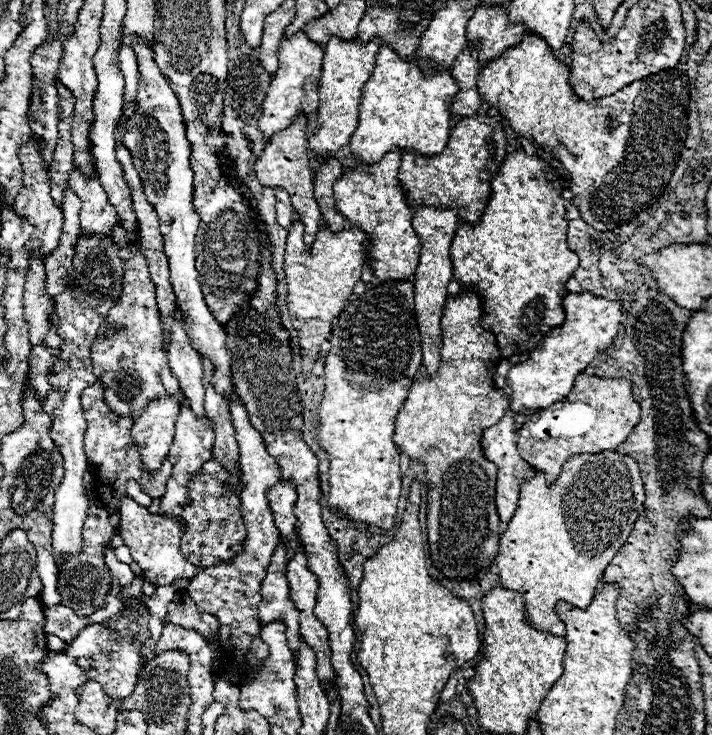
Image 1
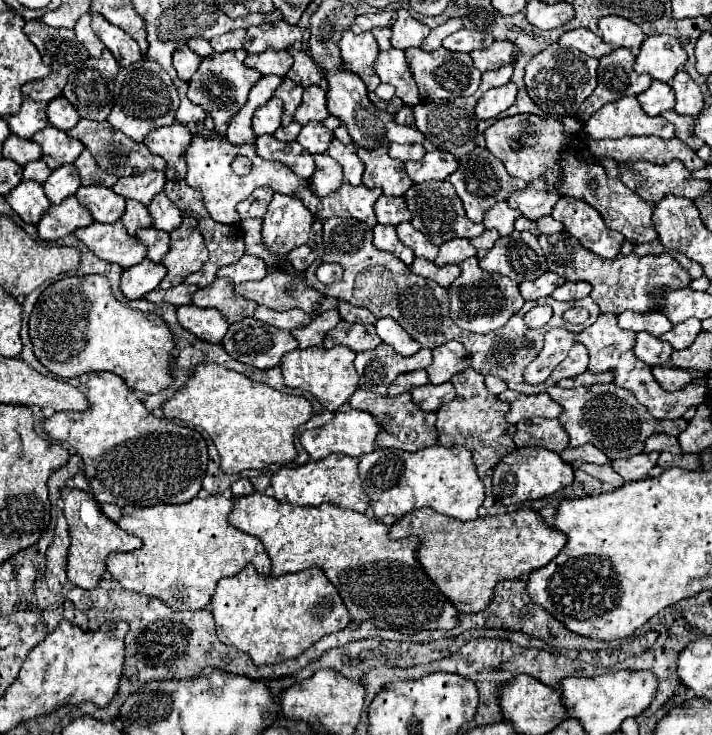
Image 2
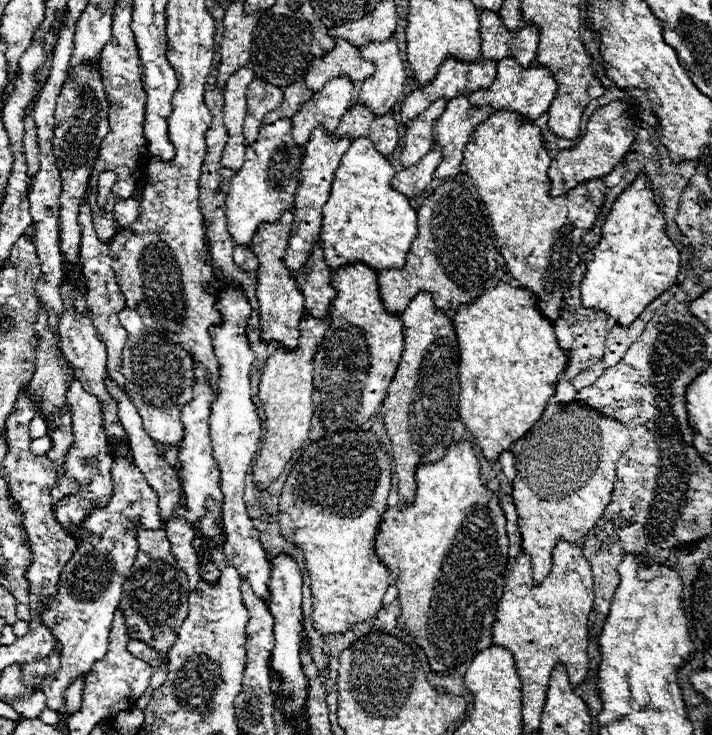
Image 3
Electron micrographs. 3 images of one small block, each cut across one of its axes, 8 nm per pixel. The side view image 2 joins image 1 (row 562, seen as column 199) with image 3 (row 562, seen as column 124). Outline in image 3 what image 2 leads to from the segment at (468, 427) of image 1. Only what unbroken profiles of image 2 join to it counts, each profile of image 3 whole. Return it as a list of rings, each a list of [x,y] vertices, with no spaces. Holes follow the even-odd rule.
[[[470,440],[452,442],[452,446],[448,446],[444,456],[436,462],[424,462],[424,464],[420,462],[420,466],[416,468],[416,498],[412,504],[404,504],[402,508],[392,506],[384,512],[384,518],[376,532],[376,556],[384,564],[388,564],[388,570],[392,572],[392,578],[396,582],[398,598],[400,598],[400,606],[402,606],[400,622],[404,624],[404,630],[408,630],[410,636],[414,636],[416,644],[426,652],[428,664],[434,672],[452,672],[458,666],[462,666],[464,662],[470,662],[480,650],[492,646],[492,622],[494,622],[496,606],[502,598],[504,574],[506,574],[506,566],[508,566],[508,536],[506,536],[506,518],[504,518],[502,504],[500,504],[498,496],[492,490],[488,490],[484,486],[484,482],[480,480],[480,466],[478,466],[478,460],[476,460]]]

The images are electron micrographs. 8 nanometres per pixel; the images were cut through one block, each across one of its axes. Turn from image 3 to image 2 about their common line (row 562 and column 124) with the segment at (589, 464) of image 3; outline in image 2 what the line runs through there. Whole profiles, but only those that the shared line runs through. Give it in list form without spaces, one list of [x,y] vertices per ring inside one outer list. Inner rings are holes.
[[[60,488],[60,496],[64,500],[64,516],[68,520],[68,528],[70,528],[70,548],[68,548],[68,562],[66,562],[66,576],[72,584],[76,584],[78,588],[90,590],[94,586],[98,586],[102,574],[106,572],[106,556],[110,552],[128,552],[128,550],[138,550],[142,540],[138,540],[136,536],[126,534],[124,530],[118,528],[116,522],[110,522],[98,502],[94,500],[94,496],[90,492],[84,490],[76,490],[76,488]]]

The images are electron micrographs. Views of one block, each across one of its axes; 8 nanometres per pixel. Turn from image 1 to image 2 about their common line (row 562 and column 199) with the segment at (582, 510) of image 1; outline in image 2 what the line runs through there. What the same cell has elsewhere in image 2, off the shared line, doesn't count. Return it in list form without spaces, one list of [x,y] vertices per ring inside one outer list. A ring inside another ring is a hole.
[[[222,494],[208,496],[208,498],[194,498],[186,504],[168,506],[168,504],[156,504],[148,508],[138,508],[132,512],[124,512],[118,520],[118,526],[124,528],[128,534],[134,534],[142,540],[142,548],[126,554],[110,554],[106,558],[106,570],[120,582],[122,588],[134,590],[146,596],[156,596],[162,602],[178,608],[178,610],[202,610],[208,606],[214,588],[220,578],[234,576],[238,570],[242,570],[246,564],[254,564],[256,572],[260,576],[270,574],[270,558],[264,552],[264,546],[258,538],[248,536],[234,526],[228,524],[228,514],[232,510],[232,498],[224,498]]]

